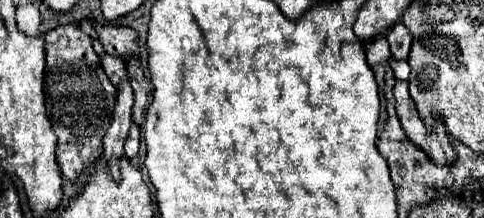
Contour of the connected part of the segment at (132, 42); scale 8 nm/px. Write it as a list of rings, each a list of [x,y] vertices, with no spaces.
[[[90,20],[100,44],[104,46],[106,52],[116,54],[116,56],[128,56],[128,54],[138,54],[138,36],[132,28],[128,26],[114,26],[114,24],[100,24],[96,20]]]

